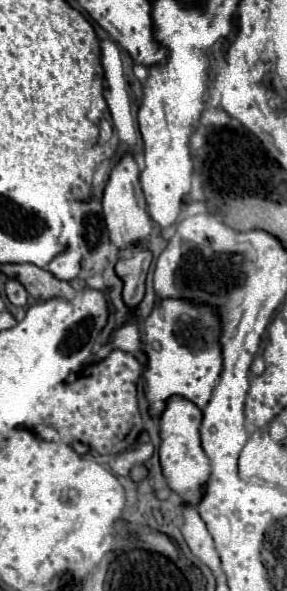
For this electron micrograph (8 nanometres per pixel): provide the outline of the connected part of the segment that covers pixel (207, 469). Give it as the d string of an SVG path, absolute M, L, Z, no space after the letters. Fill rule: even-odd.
M169 397L163 413L159 415L159 461L163 469L163 477L171 491L175 491L185 505L199 505L199 497L203 497L203 485L207 485L207 477L211 475L211 465L207 455L201 449L199 439L199 425L201 425L201 409L187 401L185 397Z

